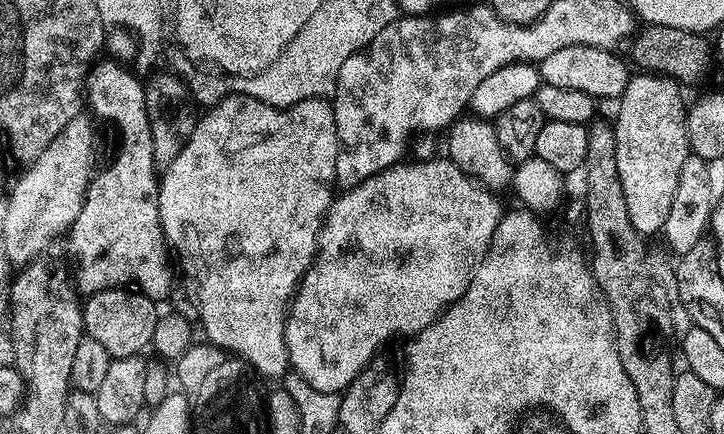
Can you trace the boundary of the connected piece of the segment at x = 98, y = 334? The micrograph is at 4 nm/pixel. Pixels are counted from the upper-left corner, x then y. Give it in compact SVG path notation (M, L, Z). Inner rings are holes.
M111 288L93 292L83 301L84 331L106 349L112 359L139 356L151 345L154 338L154 326L158 319L157 301L151 300L139 290Z

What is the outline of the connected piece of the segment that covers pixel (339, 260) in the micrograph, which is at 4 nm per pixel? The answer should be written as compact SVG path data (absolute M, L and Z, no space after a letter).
M441 158L441 160L416 160L413 164L408 163L392 164L386 170L366 178L358 186L341 191L333 199L332 204L328 207L328 212L324 215L324 225L320 227L316 245L316 256L312 259L311 266L308 267L308 273L300 280L300 286L290 301L284 321L284 341L291 371L306 378L306 382L310 382L310 386L314 386L314 390L343 393L344 389L351 386L359 372L367 364L372 363L374 357L379 353L376 351L391 336L396 336L399 332L419 334L423 328L430 327L455 300L462 300L472 281L476 265L487 252L494 230L501 220L502 209L500 210L500 204L496 201L499 200L497 193L470 179L466 173L458 170L458 166L451 160Z

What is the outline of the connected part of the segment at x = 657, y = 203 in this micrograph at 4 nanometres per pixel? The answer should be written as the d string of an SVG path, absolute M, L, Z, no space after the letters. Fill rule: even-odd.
M641 71L629 79L626 90L618 98L620 109L614 115L614 127L616 129L616 157L618 158L618 178L622 178L622 194L626 194L626 210L630 214L630 222L634 222L634 230L638 230L641 236L651 238L652 235L663 233L666 226L666 217L670 214L670 206L674 202L674 189L678 186L678 174L682 170L682 162L690 155L688 146L688 114L686 111L686 99L680 91L681 85L671 76L664 76L652 71Z

